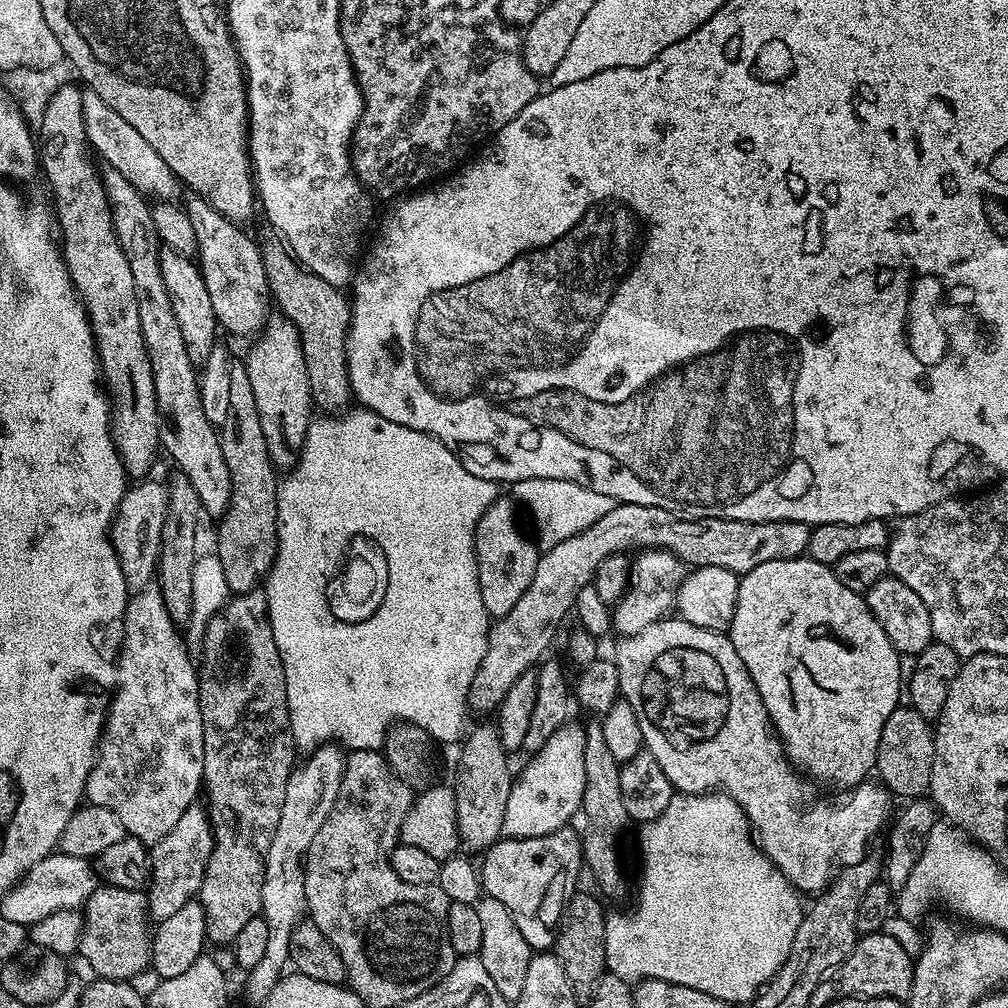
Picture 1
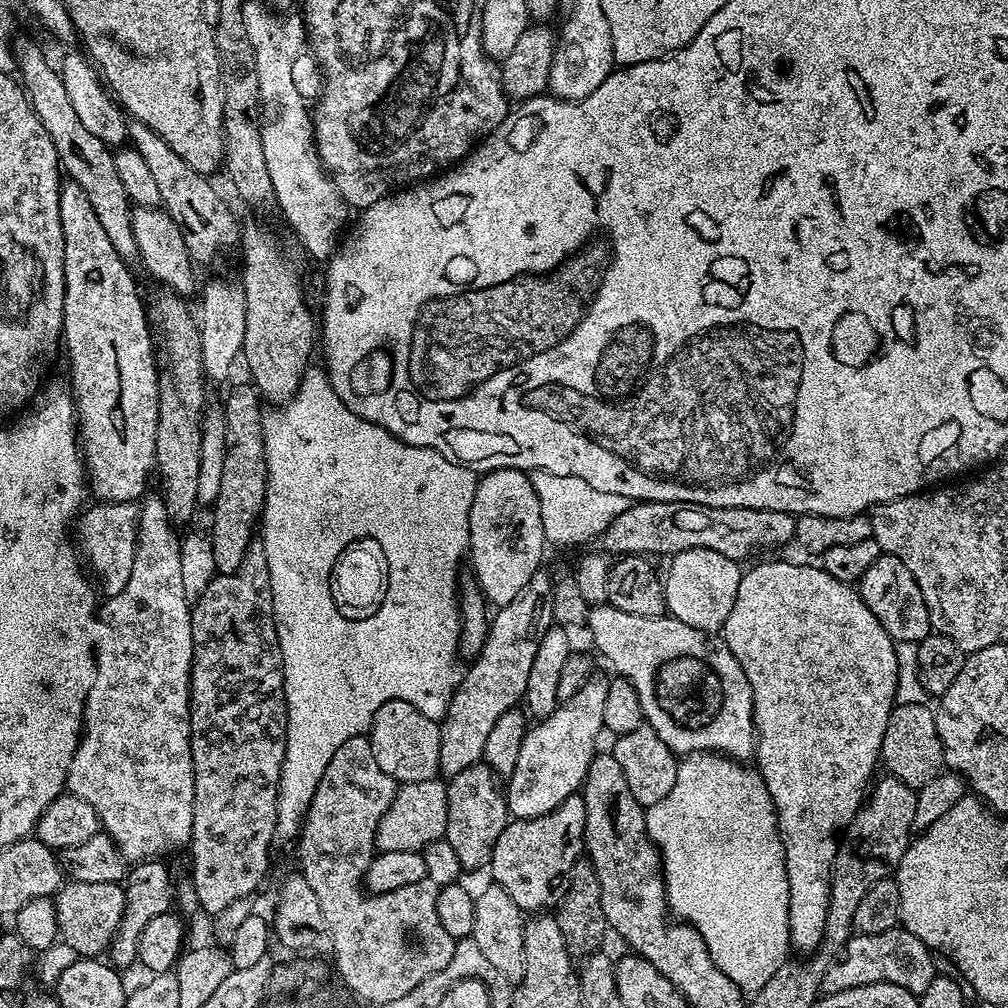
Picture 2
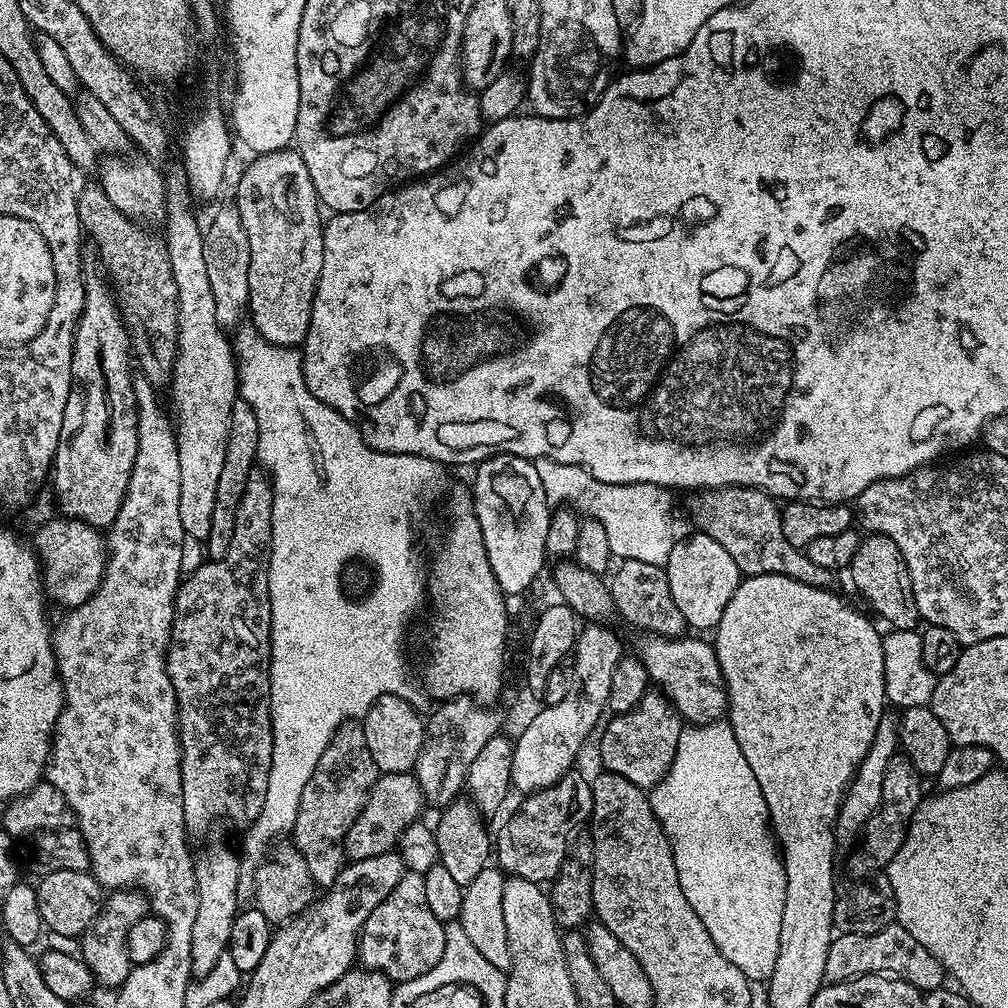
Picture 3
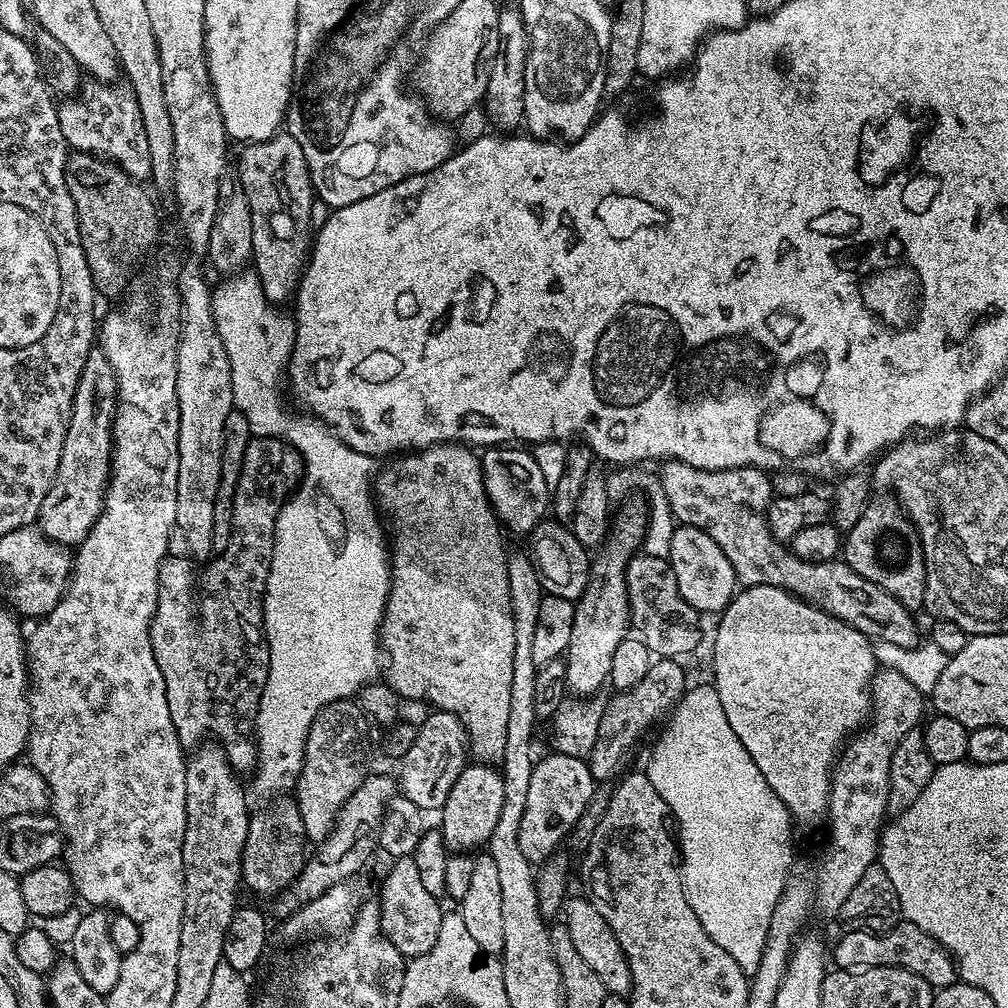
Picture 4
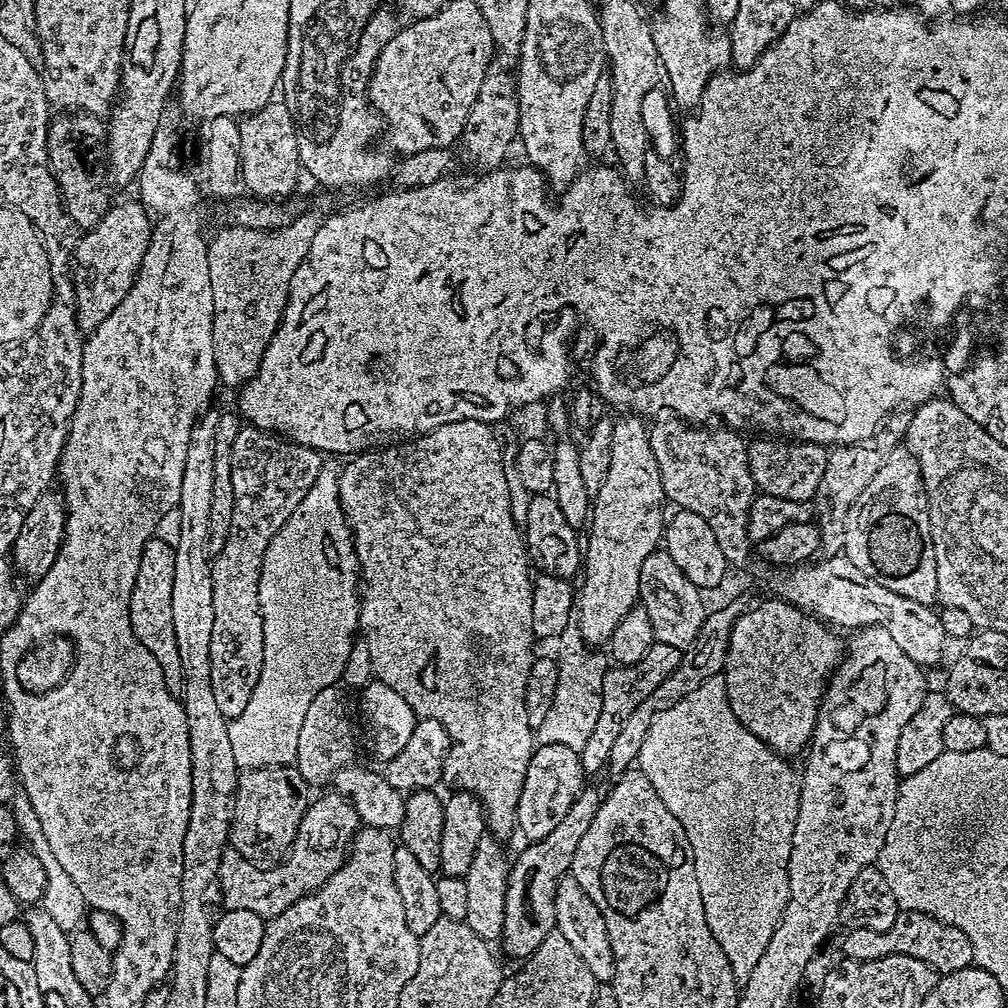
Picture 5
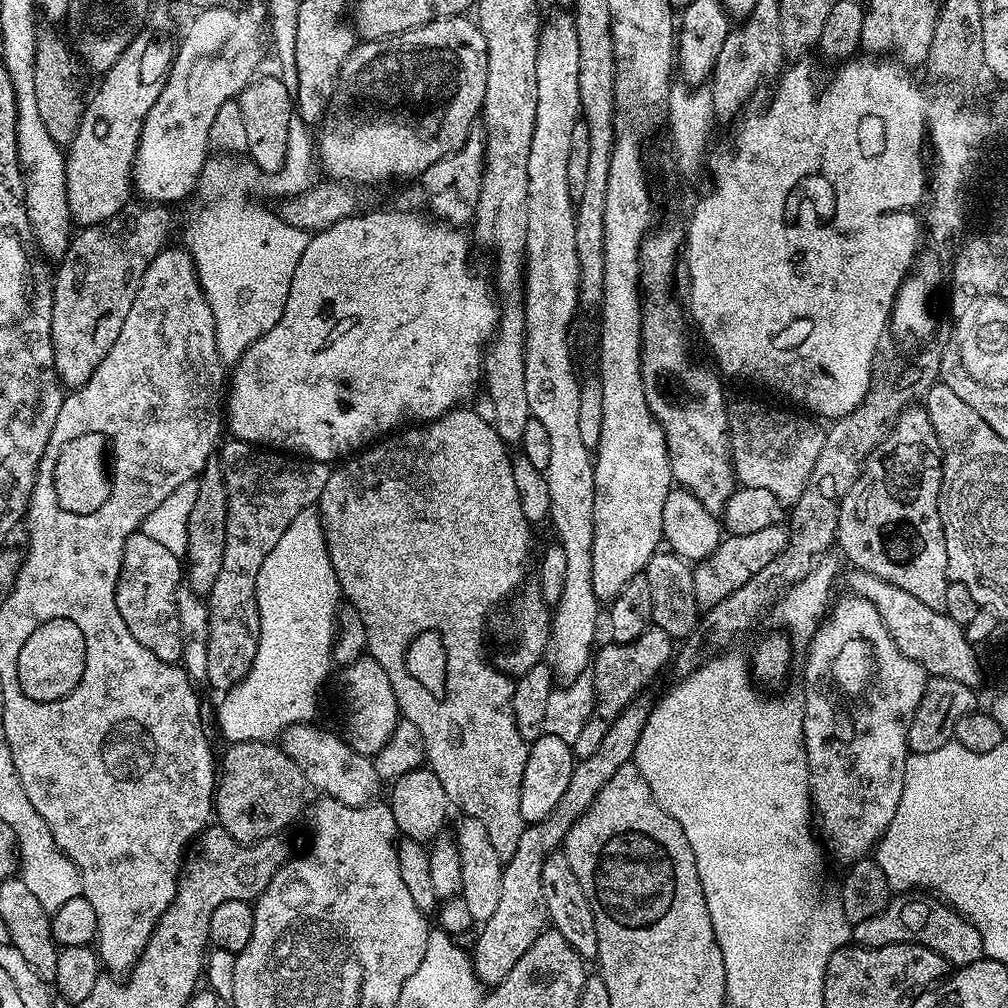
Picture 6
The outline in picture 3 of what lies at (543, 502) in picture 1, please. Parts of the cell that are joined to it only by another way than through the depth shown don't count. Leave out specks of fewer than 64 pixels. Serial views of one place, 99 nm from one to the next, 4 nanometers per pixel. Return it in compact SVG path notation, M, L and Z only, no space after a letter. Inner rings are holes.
M540 457L533 461L542 488L550 504L569 504L581 515L599 521L607 530L610 550L618 560L640 560L646 564L667 567L676 541L672 522L671 489L653 483L608 483L596 478L574 463L554 462Z

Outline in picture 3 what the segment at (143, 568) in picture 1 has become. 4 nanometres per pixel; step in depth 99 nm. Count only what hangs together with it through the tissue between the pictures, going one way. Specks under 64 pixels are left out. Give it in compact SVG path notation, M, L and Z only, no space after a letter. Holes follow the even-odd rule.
M59 518L60 520L48 520L36 532L36 537L31 537L30 543L36 549L40 562L40 570L44 577L44 591L49 601L57 600L65 604L65 609L71 610L82 606L82 602L96 593L100 583L104 581L104 571L108 565L108 545L101 529L85 520L73 520L71 518Z

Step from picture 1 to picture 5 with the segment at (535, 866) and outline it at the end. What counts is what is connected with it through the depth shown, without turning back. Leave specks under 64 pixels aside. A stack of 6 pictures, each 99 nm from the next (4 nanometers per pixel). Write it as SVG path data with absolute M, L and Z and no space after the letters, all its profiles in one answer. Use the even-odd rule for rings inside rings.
M541 744L530 758L530 766L526 766L526 782L522 782L522 798L518 798L518 814L516 827L525 841L531 842L546 838L562 817L574 806L578 794L586 787L586 773L580 753L567 746Z

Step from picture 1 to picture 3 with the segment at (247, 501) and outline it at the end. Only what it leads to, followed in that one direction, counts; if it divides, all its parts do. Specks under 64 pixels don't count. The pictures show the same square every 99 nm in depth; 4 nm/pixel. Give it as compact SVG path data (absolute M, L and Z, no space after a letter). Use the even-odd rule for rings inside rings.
M237 398L230 406L230 430L226 438L226 462L222 462L222 474L218 478L218 495L214 497L214 518L210 518L210 534L206 541L208 560L224 560L230 550L230 538L234 538L234 518L238 504L246 490L246 482L257 467L258 417L250 410L250 402Z

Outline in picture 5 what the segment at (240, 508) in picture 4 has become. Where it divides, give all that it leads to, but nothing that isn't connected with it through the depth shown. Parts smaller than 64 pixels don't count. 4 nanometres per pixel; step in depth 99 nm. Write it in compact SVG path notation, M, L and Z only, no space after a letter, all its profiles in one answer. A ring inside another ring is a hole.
M251 426L241 427L238 438L234 438L234 450L230 454L230 474L234 482L234 514L230 518L230 530L226 538L226 546L222 546L222 550L215 553L212 560L212 585L214 586L214 638L210 638L210 682L214 686L214 698L218 701L218 710L222 710L222 714L226 717L240 716L242 710L246 710L246 702L250 702L250 694L254 694L254 686L258 686L258 674L262 674L262 658L264 657L264 623L262 622L262 614L260 613L260 599L258 598L258 582L260 581L260 571L262 570L262 558L266 558L266 546L270 546L270 542L274 538L274 534L278 534L278 530L282 530L282 526L286 526L286 522L290 518L290 514L294 514L294 510L298 510L298 502L302 502L302 498L306 498L306 494L310 490L310 486L314 486L314 478L318 478L318 474L326 466L326 460L321 453L315 452L313 448L307 448L301 444L295 444L293 440L285 440L283 436L275 432L263 432L261 428ZM151 539L146 542L142 550L142 558L138 562L138 578L134 578L134 590L130 594L130 626L158 658L158 666L162 666L162 678L166 686L174 694L184 691L184 679L182 678L182 662L178 658L178 646L174 642L174 617L170 614L170 590L174 590L174 554L173 545L162 542L158 539Z

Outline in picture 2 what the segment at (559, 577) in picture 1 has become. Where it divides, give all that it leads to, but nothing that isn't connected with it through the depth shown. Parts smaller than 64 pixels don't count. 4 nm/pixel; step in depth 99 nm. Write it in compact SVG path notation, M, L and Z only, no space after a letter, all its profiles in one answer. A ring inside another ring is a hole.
M646 500L643 502L629 503L628 509L618 514L616 518L608 526L606 526L603 533L598 537L598 544L601 544L603 551L608 554L613 554L617 557L624 556L642 556L647 558L655 558L654 556L664 556L663 558L671 558L676 553L682 550L694 550L701 548L702 550L718 550L718 554L726 554L726 558L735 560L737 562L744 562L747 556L755 554L759 548L780 548L783 544L791 545L796 538L796 516L791 512L783 512L782 510L758 510L757 508L711 508L710 506L702 506L701 504L675 504L674 502L654 502L653 500ZM544 570L536 572L534 578L522 586L514 602L501 604L495 609L480 655L461 675L444 719L439 721L441 777L451 778L483 757L486 737L494 722L523 701L526 682L530 679L530 666L534 662L534 654L538 654L538 642L542 642L546 630L553 624L552 578Z

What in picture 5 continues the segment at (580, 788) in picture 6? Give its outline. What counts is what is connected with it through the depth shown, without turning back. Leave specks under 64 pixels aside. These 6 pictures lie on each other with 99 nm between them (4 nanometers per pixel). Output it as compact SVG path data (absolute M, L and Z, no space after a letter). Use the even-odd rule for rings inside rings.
M586 786L578 794L574 806L570 806L568 813L562 817L562 822L546 834L546 838L525 843L524 849L511 861L508 870L508 885L506 886L506 906L504 910L504 933L500 937L499 947L504 947L504 952L508 956L513 956L516 962L523 962L532 956L542 946L542 938L546 934L556 931L556 919L554 918L554 890L558 890L558 882L563 876L569 875L574 862L574 850L578 850L578 842L582 842L583 835L586 834L590 822L594 822L594 814L598 814L598 806L602 799L602 792L592 786Z

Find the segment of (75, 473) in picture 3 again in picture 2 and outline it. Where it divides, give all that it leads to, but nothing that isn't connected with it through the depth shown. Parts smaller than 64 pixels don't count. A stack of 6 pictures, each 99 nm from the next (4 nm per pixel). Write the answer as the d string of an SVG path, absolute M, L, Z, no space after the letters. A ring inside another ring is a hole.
M68 182L60 190L60 217L62 218L62 238L64 239L64 330L62 344L68 347L68 372L72 375L70 391L72 402L76 405L78 417L78 439L80 451L86 465L86 480L90 492L96 495L97 501L106 504L127 504L139 501L149 491L148 475L153 475L156 466L156 431L158 430L158 402L160 401L160 382L158 373L158 352L154 347L154 333L148 323L145 301L140 301L140 292L136 289L136 280L132 277L129 265L114 250L106 230L102 230L102 222L98 222L98 214L94 214L94 206L90 206L90 198L82 191L82 186Z

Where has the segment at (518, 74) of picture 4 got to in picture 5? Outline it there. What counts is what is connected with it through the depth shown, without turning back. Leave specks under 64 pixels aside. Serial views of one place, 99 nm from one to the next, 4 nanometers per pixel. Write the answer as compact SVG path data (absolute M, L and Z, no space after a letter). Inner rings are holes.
M489 67L482 78L478 98L474 98L474 106L470 106L470 118L466 118L464 133L459 138L459 143L464 144L465 158L477 164L481 173L501 167L520 135L520 101L516 99L515 79L496 67Z

